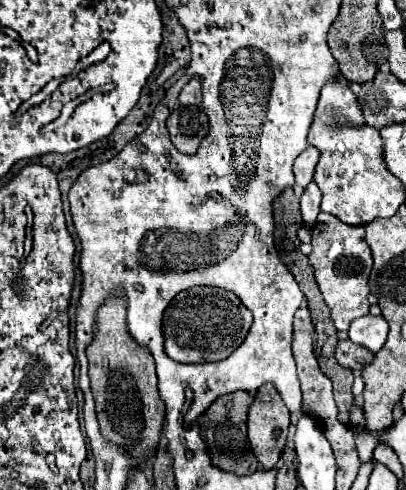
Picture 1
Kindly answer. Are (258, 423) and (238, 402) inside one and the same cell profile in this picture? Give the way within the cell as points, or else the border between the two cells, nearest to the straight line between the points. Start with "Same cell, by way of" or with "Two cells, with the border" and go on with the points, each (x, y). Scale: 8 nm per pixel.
Two cells, with the border (253, 394), (254, 400), (248, 411), (247, 436), (253, 454), (257, 457), (257, 460), (260, 462), (260, 468)

